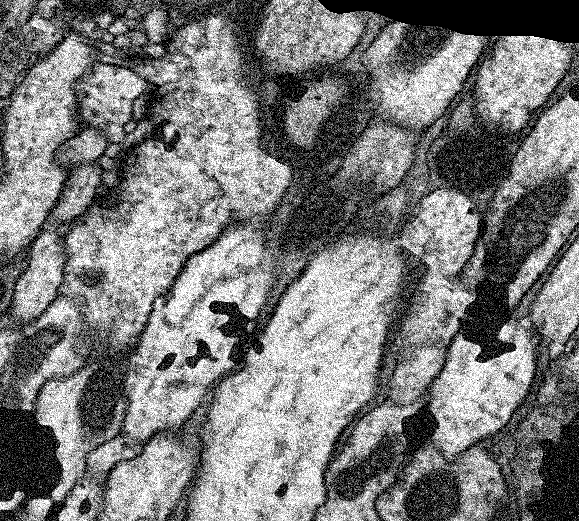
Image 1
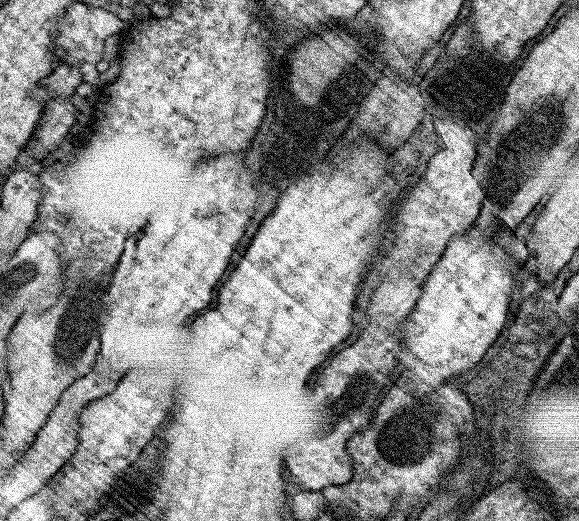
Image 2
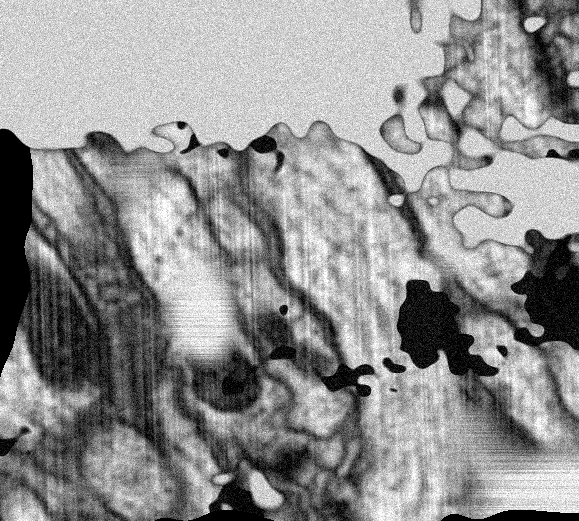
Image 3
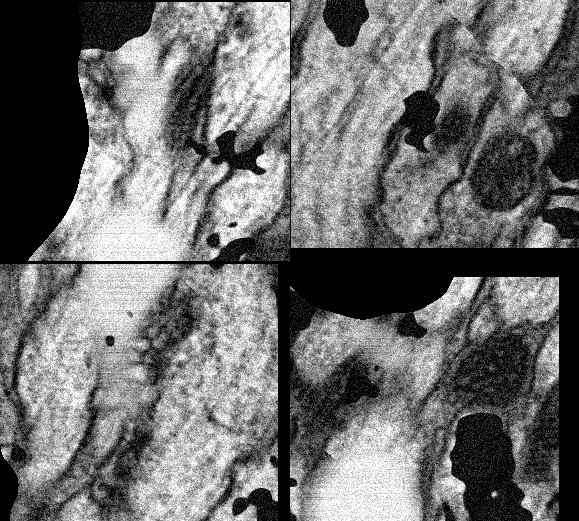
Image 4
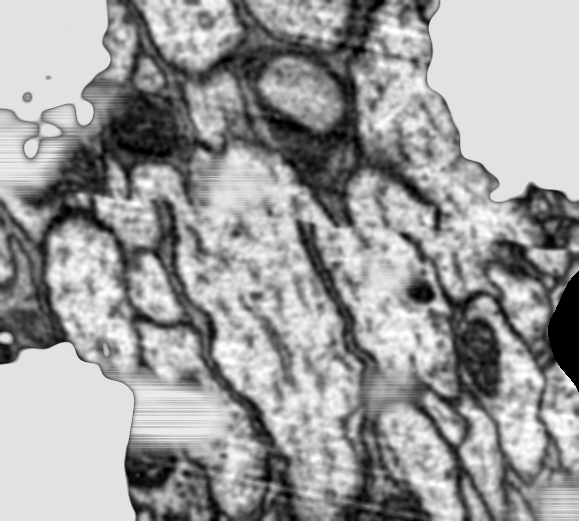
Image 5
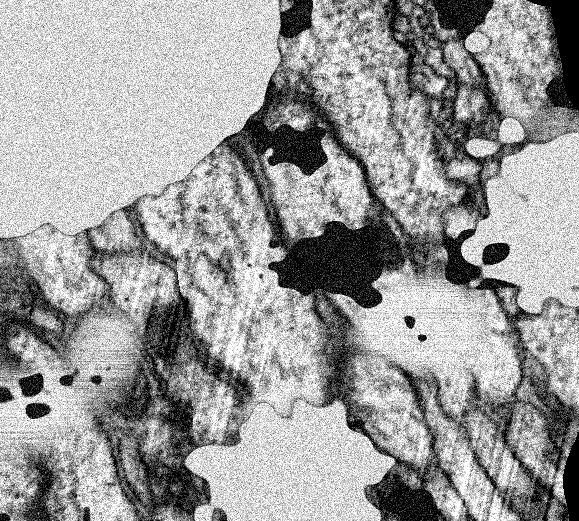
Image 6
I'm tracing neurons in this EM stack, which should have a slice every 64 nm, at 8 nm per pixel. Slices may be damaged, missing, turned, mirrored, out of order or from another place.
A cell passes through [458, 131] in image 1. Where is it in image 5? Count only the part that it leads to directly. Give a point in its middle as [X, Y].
[147, 78]

